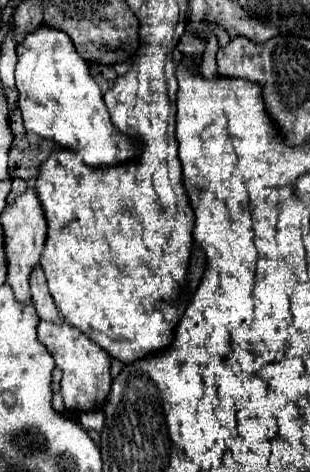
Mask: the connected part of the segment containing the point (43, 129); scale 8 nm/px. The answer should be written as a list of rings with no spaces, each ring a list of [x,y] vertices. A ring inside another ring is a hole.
[[[40,24],[34,32],[28,32],[24,36],[24,40],[16,46],[16,58],[18,58],[16,88],[20,92],[18,106],[22,110],[26,132],[56,140],[60,146],[80,152],[84,162],[88,162],[90,166],[122,164],[124,160],[132,160],[132,156],[136,156],[136,144],[132,144],[132,140],[128,140],[128,136],[120,136],[120,132],[116,132],[116,128],[112,126],[106,104],[100,94],[100,88],[94,82],[94,78],[90,76],[88,62],[78,54],[74,42],[70,40],[70,36],[66,32],[62,32],[54,26]]]

